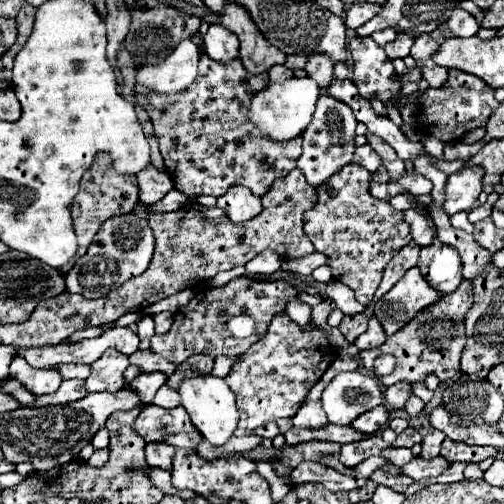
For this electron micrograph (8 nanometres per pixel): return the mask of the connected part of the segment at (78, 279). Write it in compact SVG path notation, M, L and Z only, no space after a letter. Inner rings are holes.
M120 214L114 218L108 218L100 232L94 236L92 244L88 246L88 252L78 258L70 274L66 276L66 290L74 294L82 294L86 298L100 298L108 292L120 288L128 278L134 278L142 274L154 252L154 236L148 228L146 218L138 218L136 214Z

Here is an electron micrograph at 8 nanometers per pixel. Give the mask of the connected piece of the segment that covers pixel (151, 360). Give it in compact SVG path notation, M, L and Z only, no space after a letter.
M138 350L136 354L130 356L130 364L136 366L142 374L162 372L162 374L170 376L178 368L176 364L170 364L170 360L164 360L162 356L156 356L152 350Z

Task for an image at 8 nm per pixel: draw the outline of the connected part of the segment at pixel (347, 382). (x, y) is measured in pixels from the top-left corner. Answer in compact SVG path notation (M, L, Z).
M362 372L338 374L322 394L322 404L330 424L350 426L360 414L384 402L384 388Z

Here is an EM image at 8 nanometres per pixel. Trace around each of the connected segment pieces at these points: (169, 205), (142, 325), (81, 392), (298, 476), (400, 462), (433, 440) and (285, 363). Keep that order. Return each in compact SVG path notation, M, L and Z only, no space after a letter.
M172 190L164 196L164 200L160 200L158 204L154 204L154 212L150 210L150 214L158 214L158 212L172 212L176 208L182 208L184 204L188 202L188 196L178 192L178 190Z
M142 316L140 318L138 336L140 338L152 338L154 336L154 320L152 320L152 316Z
M64 380L62 386L46 396L38 396L34 406L52 406L52 404L70 404L80 398L84 398L86 392L86 382L84 380Z
M302 462L296 470L290 474L292 484L306 484L306 482L320 482L328 490L350 490L350 476L338 474L336 470L318 464L318 462Z
M394 446L384 448L384 452L380 452L380 456L382 456L384 460L388 460L390 464L398 466L398 468L402 468L404 464L408 464L408 462L414 458L410 448L394 448Z
M436 430L428 432L428 434L424 436L424 440L422 440L422 451L419 456L429 460L440 455L440 449L444 438L446 438L446 436L444 436L442 432L436 432Z
M288 314L274 316L268 336L252 344L244 356L236 358L230 374L224 378L224 382L236 394L236 404L240 410L240 422L234 434L248 436L268 421L296 416L310 388L322 378L336 358L338 352L330 344L324 330L312 324L312 330L306 332L302 326L292 322Z

